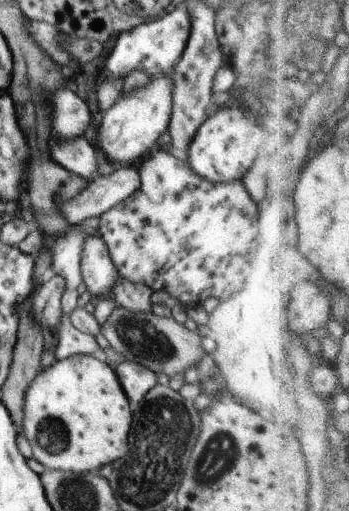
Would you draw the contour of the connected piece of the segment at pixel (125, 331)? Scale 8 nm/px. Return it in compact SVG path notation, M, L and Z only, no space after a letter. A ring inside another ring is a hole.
M117 304L110 318L101 326L103 335L116 352L123 354L128 361L137 362L156 374L164 373L170 378L175 374L184 374L186 368L196 366L206 354L202 349L198 333L190 331L170 317L159 317L154 313L132 312Z

